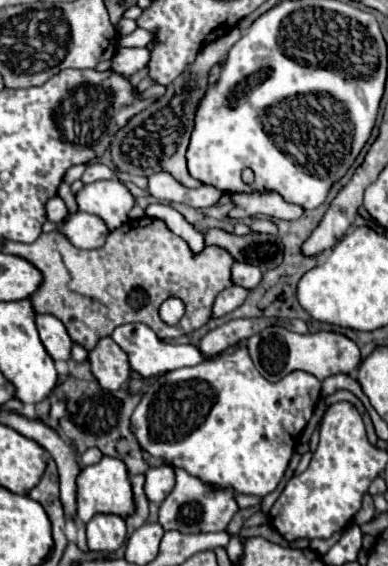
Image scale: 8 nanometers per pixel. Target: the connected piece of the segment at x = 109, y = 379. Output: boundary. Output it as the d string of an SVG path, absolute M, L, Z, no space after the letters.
M107 336L101 338L95 350L89 352L89 362L95 378L107 390L119 390L129 382L127 354Z

